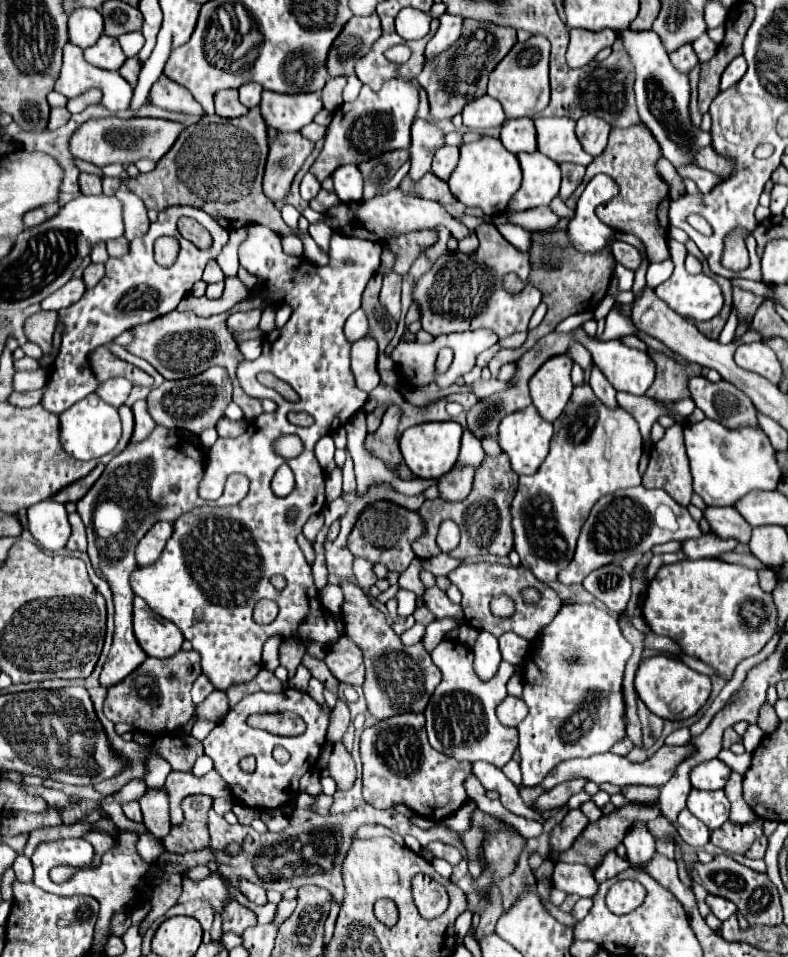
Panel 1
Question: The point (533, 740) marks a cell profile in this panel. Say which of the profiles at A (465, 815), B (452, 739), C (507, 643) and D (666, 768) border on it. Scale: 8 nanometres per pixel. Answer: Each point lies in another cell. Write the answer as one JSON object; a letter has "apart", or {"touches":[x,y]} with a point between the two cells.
{"A":"apart","B":{"touches":[518,737]},"C":{"touches":[526,654]},"D":{"touches":[573,758]}}

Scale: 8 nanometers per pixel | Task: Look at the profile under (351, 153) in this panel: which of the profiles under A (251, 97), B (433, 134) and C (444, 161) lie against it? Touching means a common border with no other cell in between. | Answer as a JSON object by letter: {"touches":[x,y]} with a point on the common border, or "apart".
{"A":"apart","B":{"touches":[410,132]},"C":"apart"}

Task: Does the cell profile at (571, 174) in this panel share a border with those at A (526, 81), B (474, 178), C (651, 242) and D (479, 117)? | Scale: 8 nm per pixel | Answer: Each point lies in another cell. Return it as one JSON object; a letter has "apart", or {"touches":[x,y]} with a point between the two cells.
{"A":"apart","B":"apart","C":{"touches":[578,185]},"D":"apart"}

